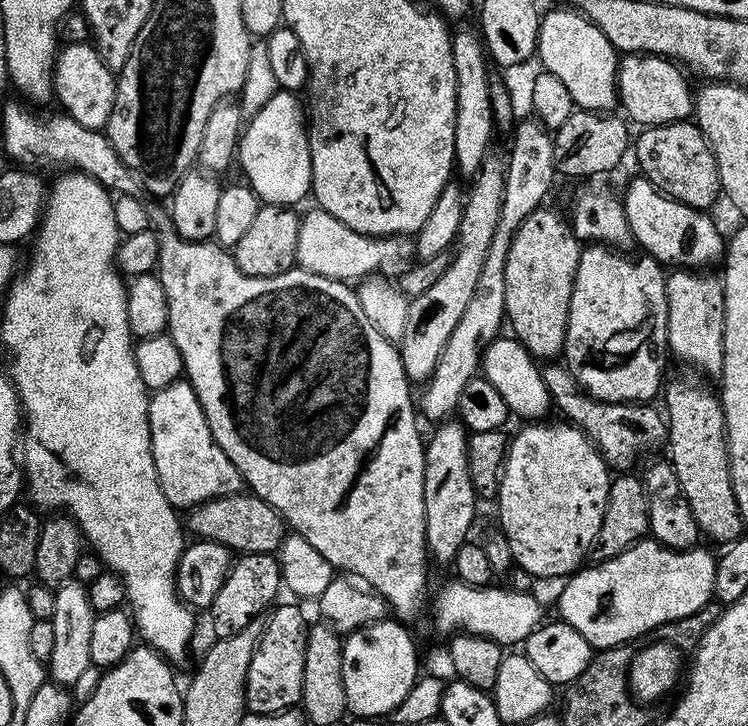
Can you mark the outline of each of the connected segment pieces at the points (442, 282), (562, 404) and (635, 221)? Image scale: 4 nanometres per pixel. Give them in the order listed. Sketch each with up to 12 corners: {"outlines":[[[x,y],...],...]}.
{"outlines":[[[505,161],[466,192],[450,266],[411,297],[398,347],[413,385],[432,376],[474,296],[503,206]],[[560,362],[542,371],[555,411],[584,429],[612,470],[665,447],[666,416],[648,402],[583,392]],[[637,178],[622,195],[633,241],[700,270],[726,248],[707,211]]]}

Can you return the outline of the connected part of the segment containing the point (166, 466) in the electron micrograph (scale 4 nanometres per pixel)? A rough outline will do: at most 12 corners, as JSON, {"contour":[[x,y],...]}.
{"contour":[[191,384],[155,389],[148,421],[173,508],[241,491]]}

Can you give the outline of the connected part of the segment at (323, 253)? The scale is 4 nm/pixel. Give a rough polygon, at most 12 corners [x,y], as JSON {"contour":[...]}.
{"contour":[[316,206],[300,219],[296,264],[358,280],[400,250]]}

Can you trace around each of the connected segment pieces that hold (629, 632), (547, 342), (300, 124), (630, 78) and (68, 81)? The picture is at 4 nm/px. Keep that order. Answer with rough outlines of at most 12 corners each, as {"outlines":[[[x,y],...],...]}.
{"outlines":[[[654,539],[563,581],[559,619],[596,650],[713,599],[716,559]],[[548,206],[512,236],[504,314],[541,361],[563,353],[581,241]],[[278,90],[245,125],[237,161],[263,203],[311,193],[306,108]],[[625,55],[616,87],[639,126],[688,120],[694,92],[673,61]],[[91,43],[59,49],[55,99],[103,129],[116,76]]]}

